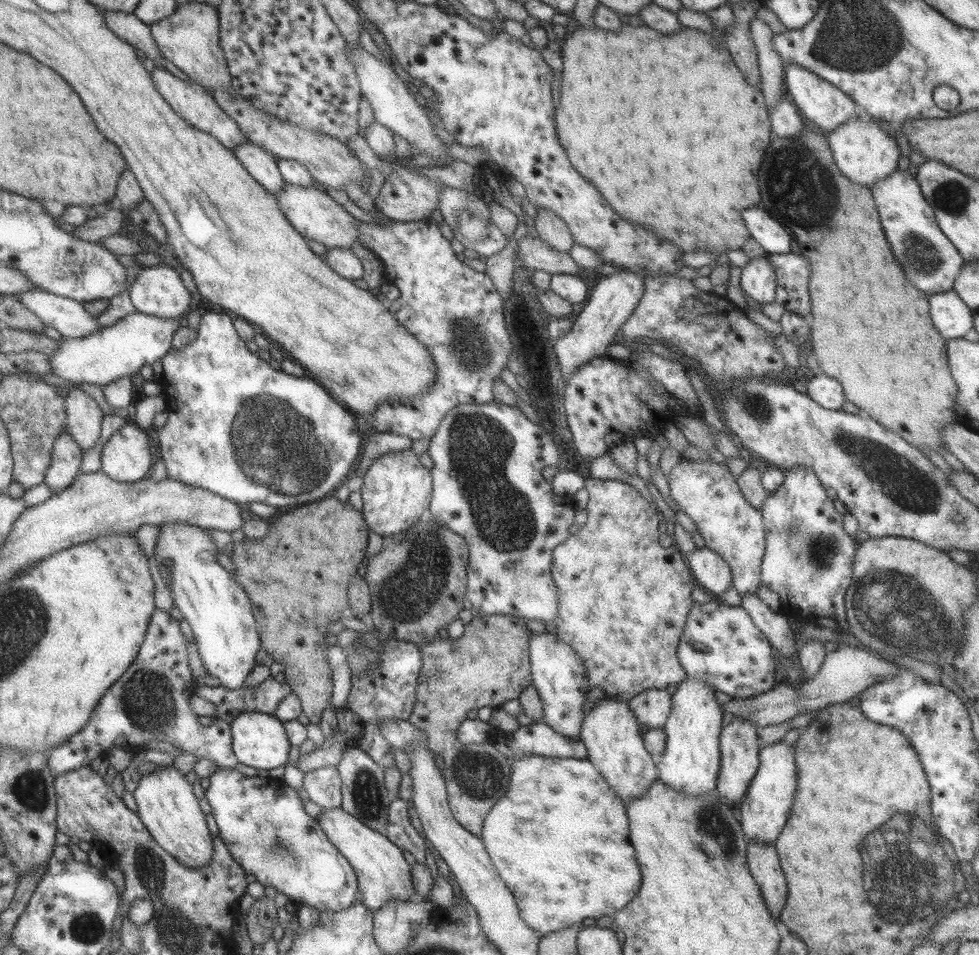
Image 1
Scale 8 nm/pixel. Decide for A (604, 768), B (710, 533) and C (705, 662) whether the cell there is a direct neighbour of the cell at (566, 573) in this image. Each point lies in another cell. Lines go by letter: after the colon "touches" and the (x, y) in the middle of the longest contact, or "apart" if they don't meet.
A: touches (617, 698)
B: apart
C: touches (677, 640)

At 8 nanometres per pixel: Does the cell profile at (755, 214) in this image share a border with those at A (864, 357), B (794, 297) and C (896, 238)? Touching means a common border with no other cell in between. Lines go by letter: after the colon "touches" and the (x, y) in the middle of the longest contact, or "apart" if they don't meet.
A: touches (774, 219)
B: touches (778, 253)
C: apart

